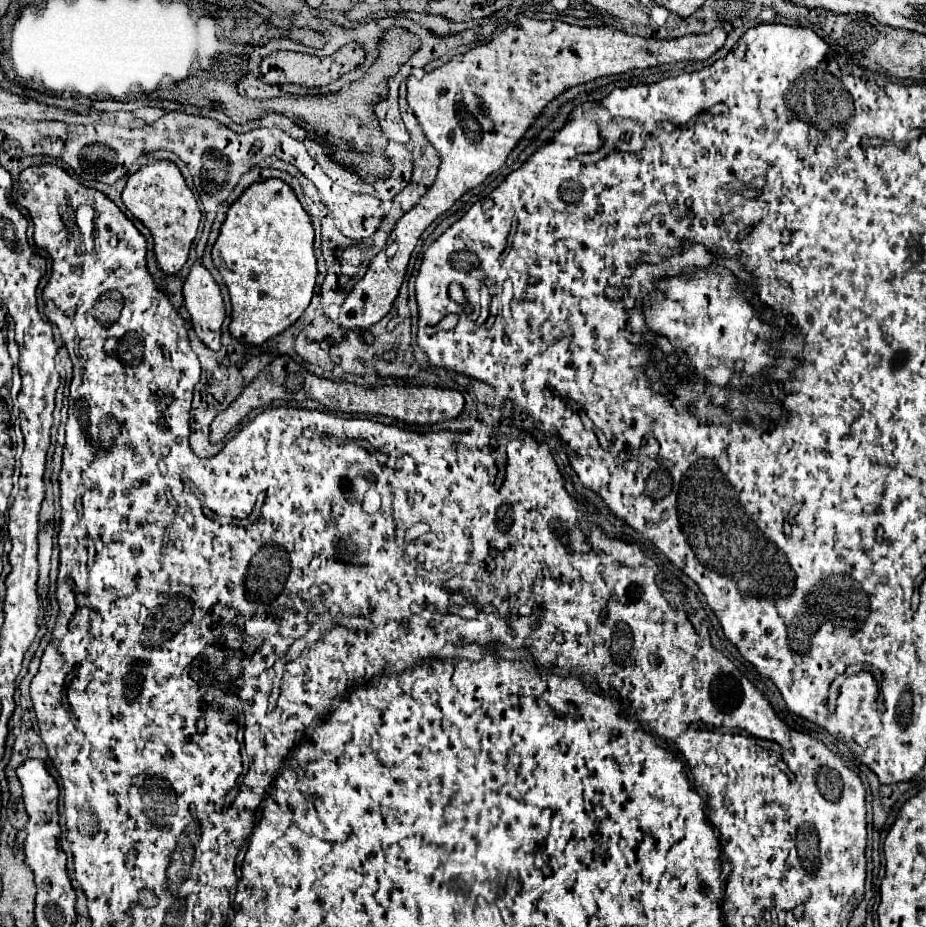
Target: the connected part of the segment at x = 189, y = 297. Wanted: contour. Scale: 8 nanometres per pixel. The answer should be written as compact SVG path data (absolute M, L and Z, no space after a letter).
M195 262L183 284L185 308L191 314L191 324L201 342L211 350L221 348L221 324L225 318L223 296L219 284L213 280L211 272Z

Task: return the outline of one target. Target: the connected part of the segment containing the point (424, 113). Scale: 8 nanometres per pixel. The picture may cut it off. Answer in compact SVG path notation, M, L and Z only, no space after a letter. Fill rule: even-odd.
M519 18L515 24L507 26L499 36L495 36L489 44L477 46L465 54L453 56L447 64L435 68L433 72L427 72L419 80L409 78L407 102L413 108L417 120L421 122L427 140L431 140L437 152L441 154L439 174L433 186L429 188L429 192L425 192L423 198L409 212L405 212L403 218L397 220L395 228L391 230L387 238L387 246L371 260L365 276L347 294L341 306L339 324L343 328L367 328L379 322L383 316L387 316L403 284L411 252L419 236L425 232L425 228L437 216L447 212L467 190L479 186L489 174L493 174L505 164L511 150L517 146L523 134L535 124L535 118L545 110L545 106L551 100L555 100L557 96L561 96L565 90L573 86L591 82L601 76L613 76L613 74L635 70L635 68L651 68L651 66L679 62L679 60L707 60L723 46L725 38L727 38L727 32L723 28L715 28L709 34L687 34L675 40L647 40L641 36L625 34L615 26L581 28L581 26L573 26L573 24L557 22L557 20Z

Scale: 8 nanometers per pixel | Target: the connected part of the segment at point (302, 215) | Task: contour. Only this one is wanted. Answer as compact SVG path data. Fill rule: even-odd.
M265 180L251 184L245 194L227 210L227 220L221 226L219 238L213 246L213 262L219 268L231 294L233 320L229 328L235 340L259 346L265 340L281 334L291 324L295 324L311 302L317 278L317 260L313 254L311 218L299 204L291 186L281 180Z

